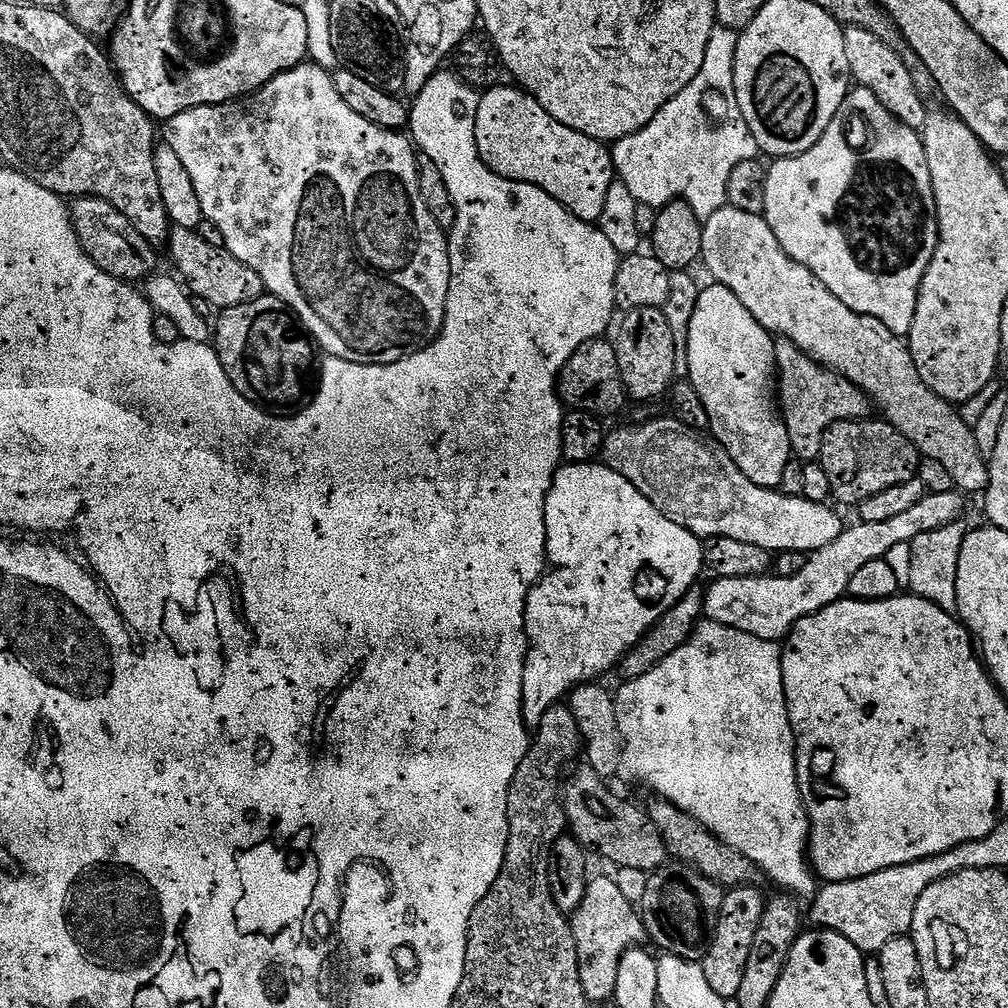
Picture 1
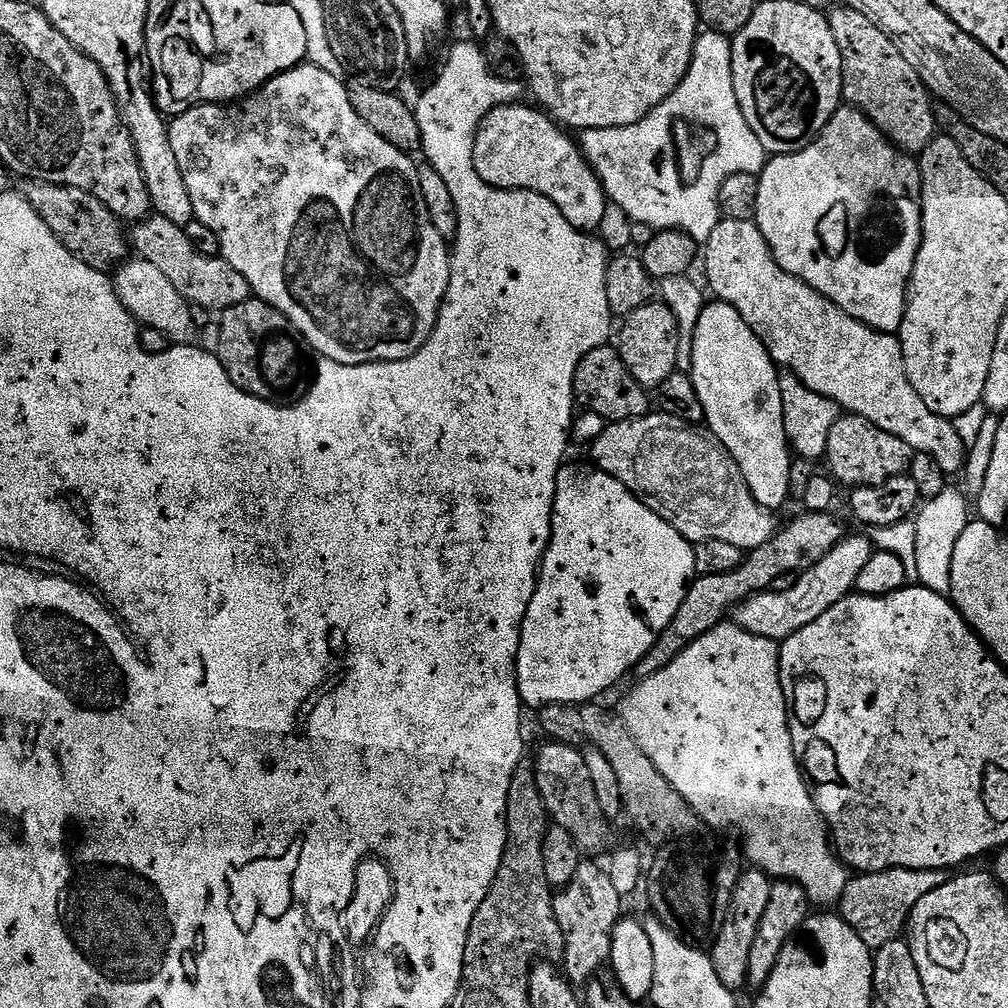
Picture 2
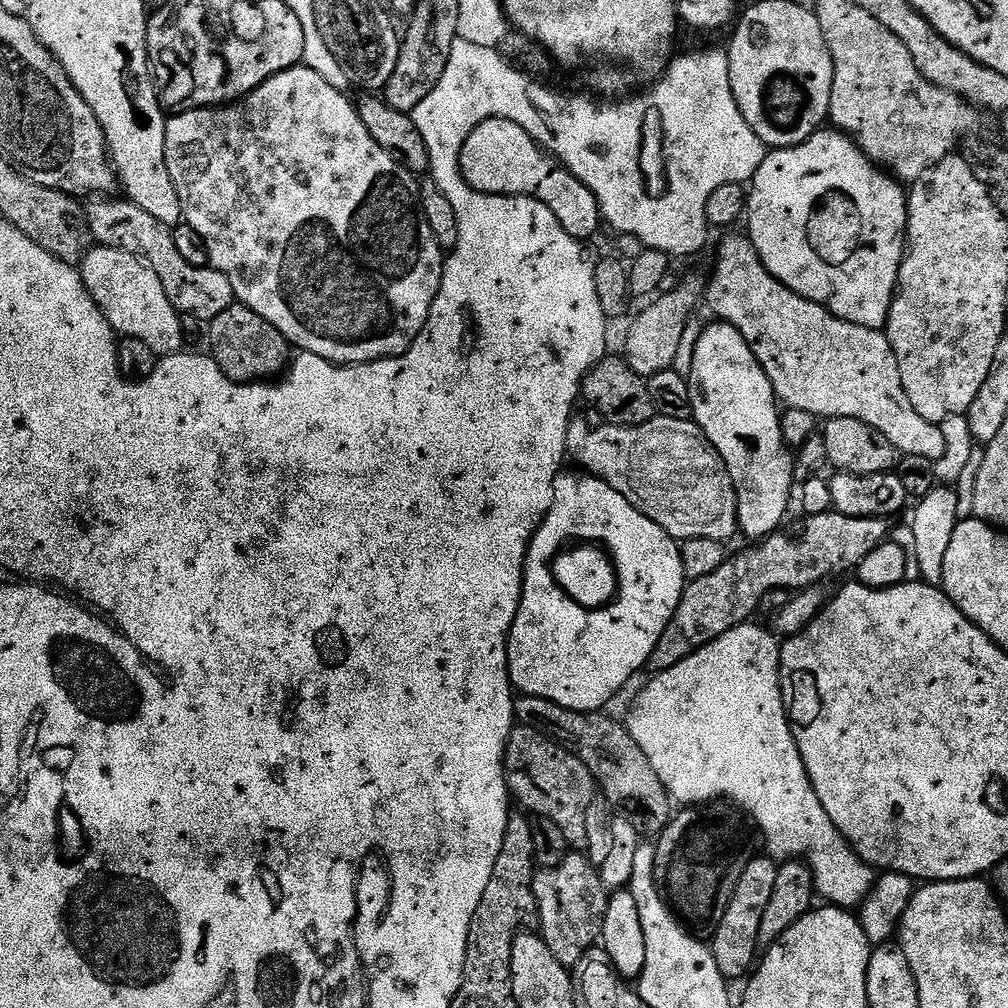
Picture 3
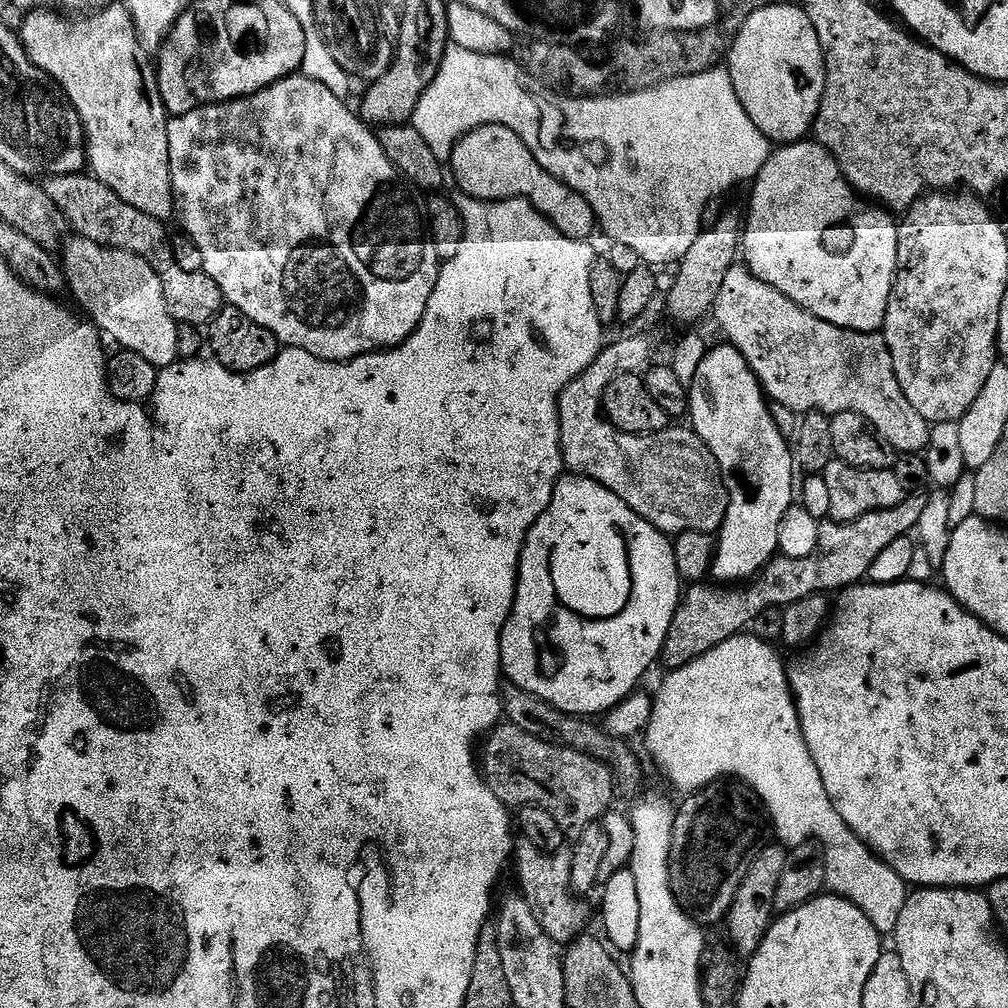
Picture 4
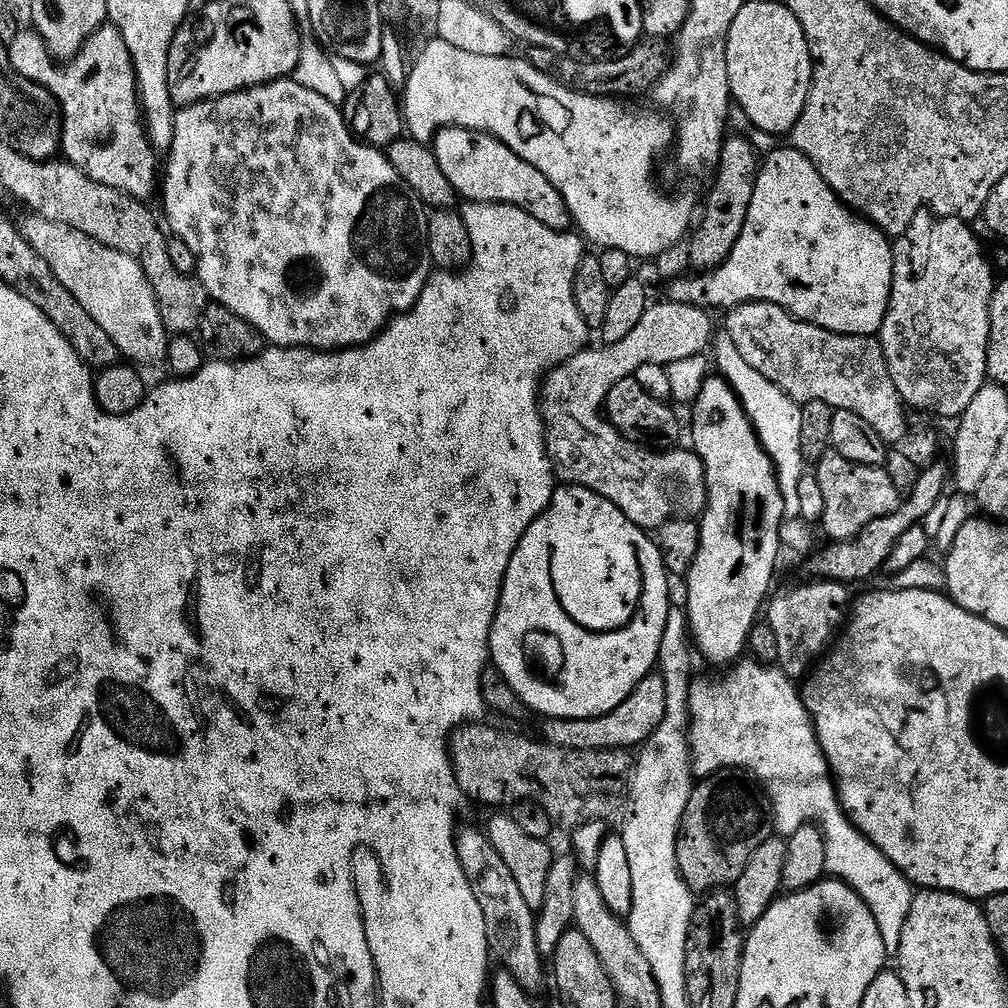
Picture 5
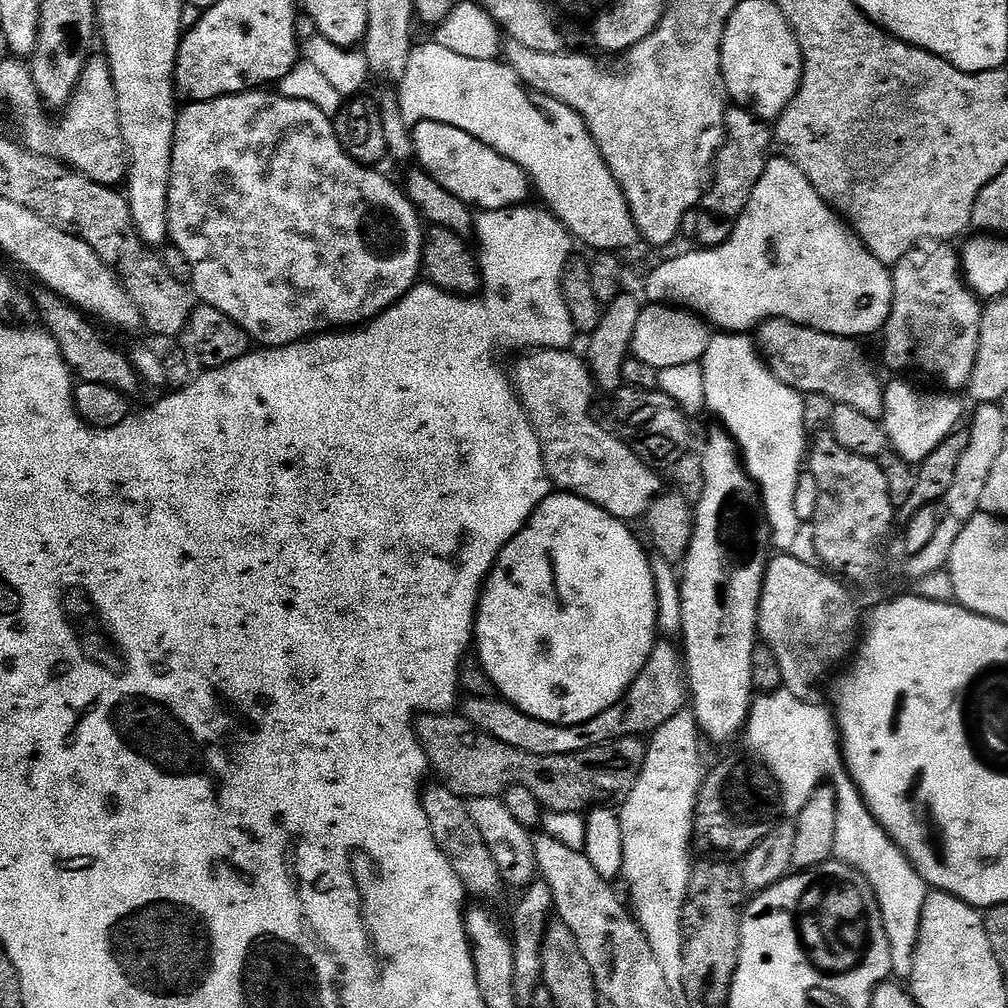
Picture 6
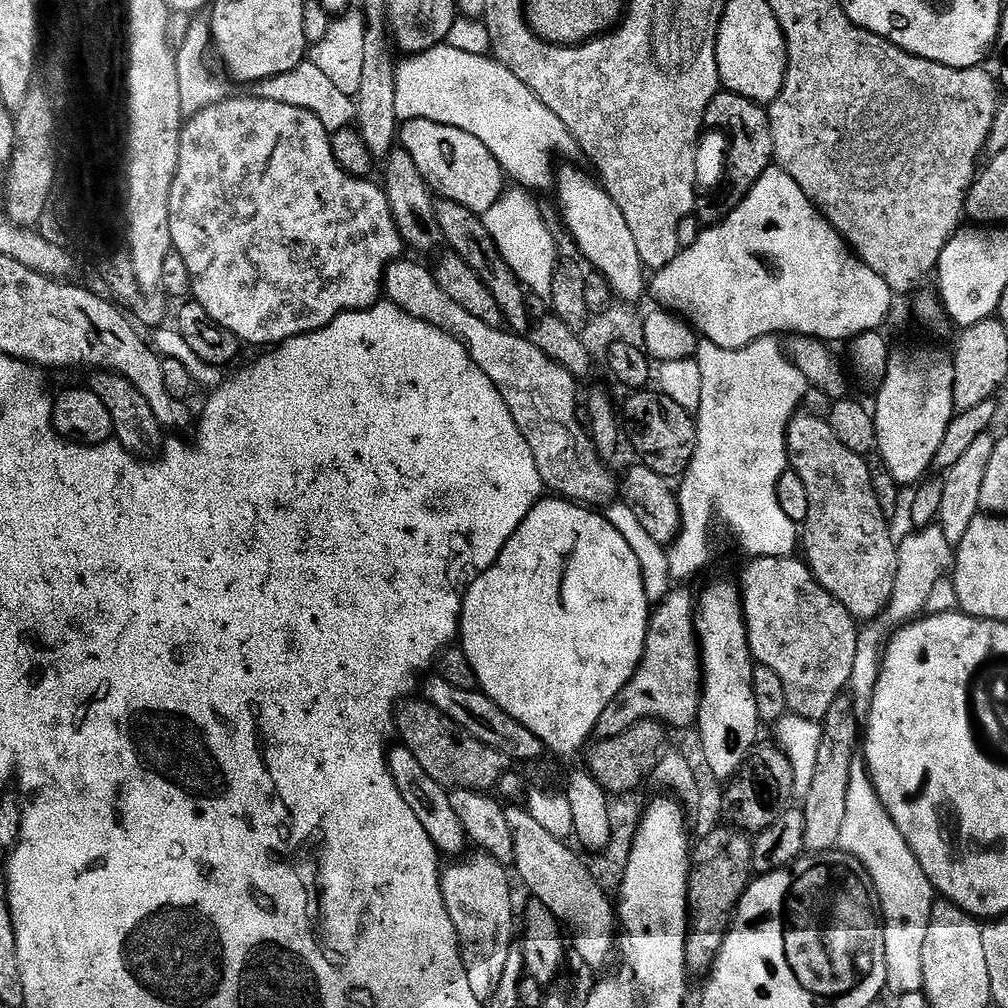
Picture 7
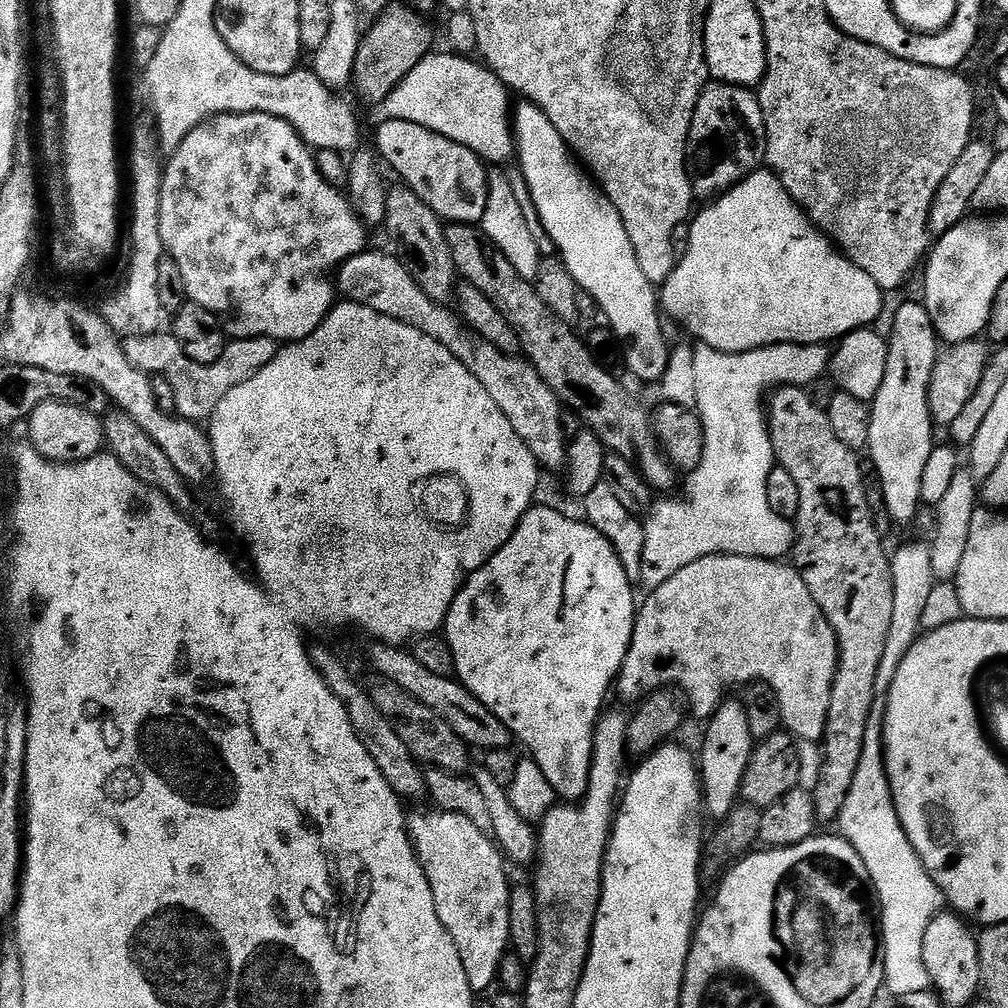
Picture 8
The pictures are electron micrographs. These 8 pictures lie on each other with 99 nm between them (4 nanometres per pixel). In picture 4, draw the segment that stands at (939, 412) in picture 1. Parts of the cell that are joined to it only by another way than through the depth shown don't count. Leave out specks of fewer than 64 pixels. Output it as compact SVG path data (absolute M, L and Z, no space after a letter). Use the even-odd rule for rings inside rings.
M746 266L731 268L726 274L726 282L722 282L722 290L718 290L714 317L724 331L723 339L734 345L746 358L750 370L760 380L765 396L773 405L793 414L801 412L827 412L834 417L839 412L862 414L876 427L878 434L896 448L897 453L923 453L928 446L928 421L906 402L906 394L902 394L902 386L898 386L898 378L894 374L894 362L890 358L890 350L886 346L883 335L875 332L851 332L845 328L834 326L790 302L786 294L774 290L766 282L754 278L754 274Z

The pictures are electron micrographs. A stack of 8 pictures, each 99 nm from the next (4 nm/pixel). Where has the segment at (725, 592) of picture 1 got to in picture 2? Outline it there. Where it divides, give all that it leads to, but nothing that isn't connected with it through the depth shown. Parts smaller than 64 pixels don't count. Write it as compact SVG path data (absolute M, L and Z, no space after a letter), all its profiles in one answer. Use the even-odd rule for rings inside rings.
M845 535L838 546L834 546L813 568L799 573L790 590L759 592L737 604L734 609L734 623L750 634L783 642L787 636L793 636L798 630L802 630L802 626L810 626L814 618L826 614L830 606L850 595L856 587L862 566L870 562L873 551L873 541L867 535Z

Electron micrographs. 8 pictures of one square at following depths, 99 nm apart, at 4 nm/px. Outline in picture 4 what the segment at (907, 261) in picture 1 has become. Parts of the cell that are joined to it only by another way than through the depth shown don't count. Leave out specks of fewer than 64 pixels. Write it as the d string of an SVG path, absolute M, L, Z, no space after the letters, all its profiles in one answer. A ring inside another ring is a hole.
M805 138L794 144L786 144L777 147L772 156L762 166L752 188L752 201L748 204L748 216L746 212L746 223L742 228L742 260L749 270L762 282L774 286L790 302L810 310L818 318L830 322L839 328L845 328L851 332L875 332L879 333L884 327L886 318L886 306L890 302L890 294L894 291L896 282L896 263L898 262L898 238L900 237L900 226L897 217L891 211L861 198L858 193L848 184L848 179L842 174L836 159L827 152L822 145Z

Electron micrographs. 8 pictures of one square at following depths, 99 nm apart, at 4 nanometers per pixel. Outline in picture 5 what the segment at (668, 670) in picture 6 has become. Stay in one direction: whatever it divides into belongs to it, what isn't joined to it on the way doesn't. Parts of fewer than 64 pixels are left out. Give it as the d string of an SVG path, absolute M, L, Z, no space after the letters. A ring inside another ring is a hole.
M653 674L642 678L632 693L610 714L602 714L589 720L554 720L545 719L539 735L545 744L553 744L559 748L570 750L586 750L587 752L611 752L613 750L636 750L644 745L651 735L661 726L666 713L666 691L663 678Z

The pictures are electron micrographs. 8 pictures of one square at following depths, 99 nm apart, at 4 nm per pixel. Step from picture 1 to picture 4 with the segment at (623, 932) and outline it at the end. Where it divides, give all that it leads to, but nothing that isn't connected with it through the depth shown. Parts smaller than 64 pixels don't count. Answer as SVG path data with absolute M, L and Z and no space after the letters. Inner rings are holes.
M524 842L521 845L514 852L519 891L528 899L528 905L534 910L548 937L555 940L557 945L567 946L585 935L587 928L584 927L588 924L588 908L583 904L585 901L572 889L572 852L561 850L545 854L530 843Z

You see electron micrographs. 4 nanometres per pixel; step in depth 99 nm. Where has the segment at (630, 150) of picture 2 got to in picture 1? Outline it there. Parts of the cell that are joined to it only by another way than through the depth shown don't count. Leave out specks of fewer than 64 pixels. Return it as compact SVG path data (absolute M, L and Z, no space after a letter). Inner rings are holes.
M717 26L706 45L702 70L694 74L694 82L682 90L642 130L611 145L612 166L619 183L634 194L637 204L657 210L683 200L701 222L714 210L728 204L726 182L734 166L761 155L754 134L738 110L738 94L734 90L734 54L738 50L740 32Z

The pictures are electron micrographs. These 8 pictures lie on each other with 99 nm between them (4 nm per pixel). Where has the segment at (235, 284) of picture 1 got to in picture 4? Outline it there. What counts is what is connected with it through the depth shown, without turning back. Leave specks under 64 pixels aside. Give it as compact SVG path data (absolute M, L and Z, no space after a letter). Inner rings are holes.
M66 174L65 176L49 176L43 181L46 194L62 210L68 220L71 231L77 236L86 236L90 242L105 244L108 248L121 248L135 256L141 256L158 274L162 282L162 290L166 294L166 306L177 324L201 324L207 326L220 315L226 301L222 290L218 290L218 282L205 272L182 270L178 262L174 262L174 254L170 243L170 232L159 220L144 214L142 210L127 205L110 188L92 174Z

